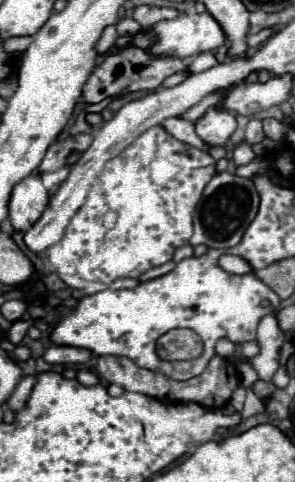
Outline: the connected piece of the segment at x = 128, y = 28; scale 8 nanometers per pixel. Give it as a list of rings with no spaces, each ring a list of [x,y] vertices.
[[[124,17],[116,23],[116,29],[118,29],[118,35],[134,35],[142,29],[142,25],[138,21],[134,21],[132,17]]]

